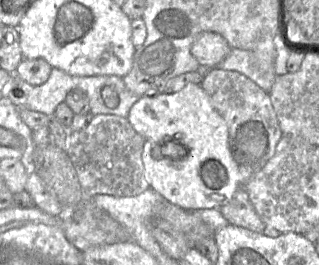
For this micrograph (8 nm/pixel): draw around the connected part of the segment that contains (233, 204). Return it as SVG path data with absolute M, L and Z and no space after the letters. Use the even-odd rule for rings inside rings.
M244 187L237 189L232 198L220 207L220 211L229 224L254 232L262 232L265 227Z

